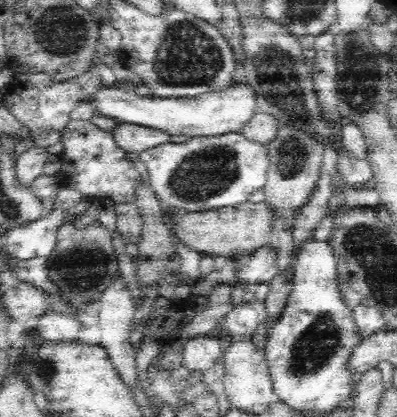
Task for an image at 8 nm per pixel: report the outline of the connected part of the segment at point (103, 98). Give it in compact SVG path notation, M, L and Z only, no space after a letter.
M231 85L220 91L211 91L189 99L161 99L154 96L139 96L135 91L123 91L120 88L103 86L93 92L87 100L92 102L98 114L113 118L120 123L141 125L169 133L185 136L217 136L228 132L240 132L248 124L257 109L257 95L249 85Z

